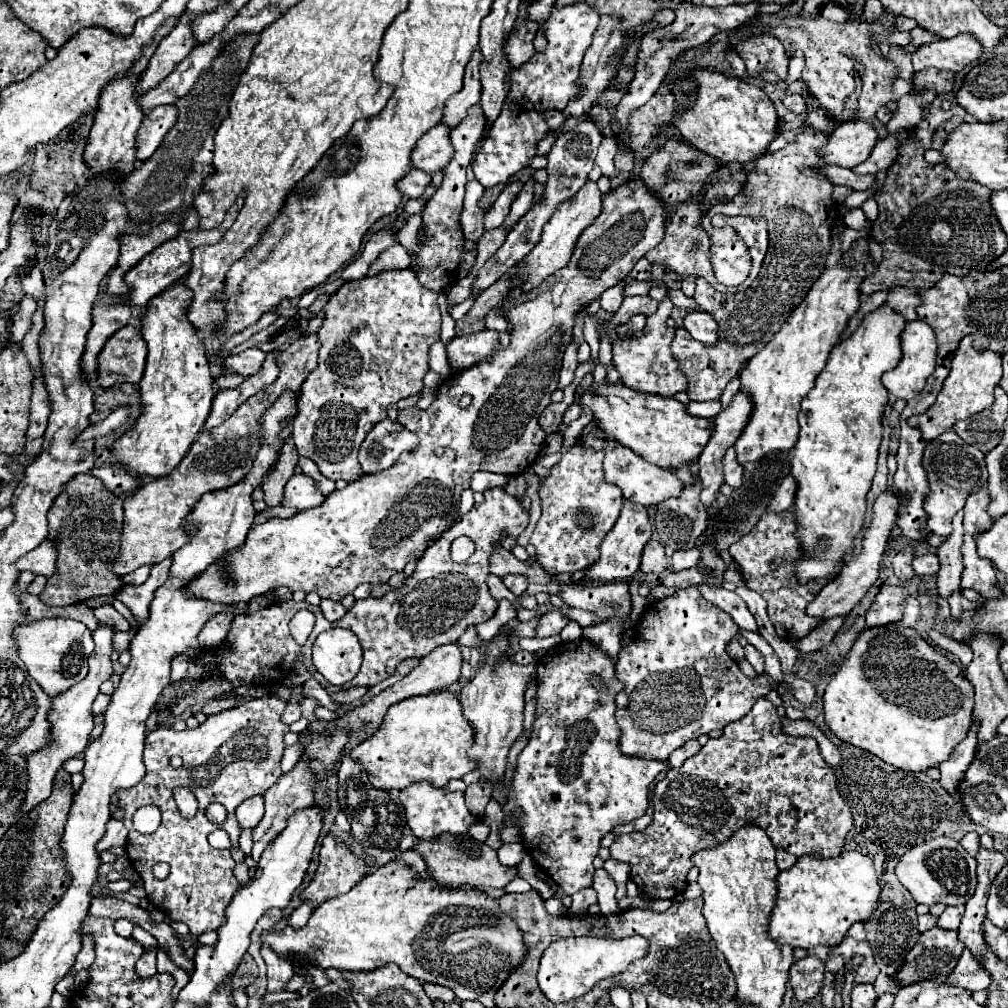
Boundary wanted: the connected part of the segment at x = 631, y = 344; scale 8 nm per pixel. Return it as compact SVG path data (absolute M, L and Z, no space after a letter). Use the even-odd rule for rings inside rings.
M668 297L659 302L656 313L648 315L646 333L632 337L632 339L614 339L612 341L612 363L620 373L620 381L640 393L660 395L660 397L674 397L680 391L686 391L688 383L682 371L678 369L678 363L670 351L674 329L666 325L666 319L670 317L674 306Z

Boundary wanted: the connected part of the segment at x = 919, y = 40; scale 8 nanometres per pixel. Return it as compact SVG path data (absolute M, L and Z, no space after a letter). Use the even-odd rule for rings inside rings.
M916 27L916 29L912 29L910 31L910 35L912 35L912 43L914 45L926 45L926 43L934 43L934 41L938 41L938 35L934 35L934 33L928 33L926 29L922 29L922 27Z

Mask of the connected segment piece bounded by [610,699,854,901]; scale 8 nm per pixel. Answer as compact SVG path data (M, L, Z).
M758 699L744 719L730 723L724 729L722 737L710 739L700 753L686 759L680 769L670 769L654 789L652 823L640 833L618 835L610 845L610 857L630 865L630 879L648 901L672 899L688 885L686 875L694 867L692 855L724 843L746 823L762 827L776 849L784 849L796 857L838 857L842 853L844 839L854 825L850 809L836 789L834 769L826 765L818 743L812 737L786 735L782 731L780 715L768 699Z

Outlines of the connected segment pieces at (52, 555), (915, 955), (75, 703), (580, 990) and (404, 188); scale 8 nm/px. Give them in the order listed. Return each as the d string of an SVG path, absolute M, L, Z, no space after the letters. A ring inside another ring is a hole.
M46 537L46 541L42 541L40 547L32 549L30 553L26 553L24 557L20 557L16 561L16 567L20 571L34 571L36 575L44 575L44 577L50 577L52 571L56 569L56 547L54 547L54 541L52 537Z
M930 929L924 931L910 951L902 973L904 983L916 983L924 979L944 979L954 971L964 947L958 939L958 929Z
M98 625L96 631L92 631L92 639L96 643L96 649L90 655L90 671L86 675L84 681L80 681L78 685L70 687L70 691L54 697L54 709L50 713L50 723L52 723L52 743L48 743L42 751L32 753L28 757L28 773L30 773L30 781L28 781L28 791L26 791L26 799L22 803L22 815L28 813L32 807L36 807L40 801L48 799L50 791L52 791L52 781L56 771L62 767L62 763L70 757L76 757L78 753L84 751L84 747L88 745L90 739L90 731L94 727L94 717L92 717L92 703L98 695L100 683L104 683L106 679L110 679L112 675L112 637L114 637L114 627L110 625Z
M640 935L624 941L598 937L558 939L552 945L548 945L546 951L542 953L538 969L538 985L552 1003L566 1003L588 993L600 979L624 971L632 961L646 957L648 951L650 951L648 939Z
M412 169L410 173L404 175L404 179L400 179L398 191L402 191L402 195L406 195L410 199L418 199L424 193L428 183L430 183L430 175L426 175L424 171Z

